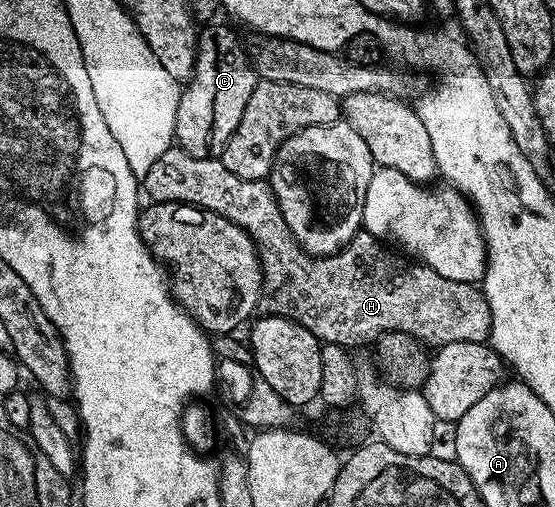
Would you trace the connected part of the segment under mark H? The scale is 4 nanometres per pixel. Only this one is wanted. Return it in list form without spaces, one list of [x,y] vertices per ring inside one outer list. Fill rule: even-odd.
[[[170,147],[155,159],[155,163],[151,163],[143,178],[143,189],[153,196],[150,198],[154,202],[179,201],[183,205],[197,205],[200,209],[215,211],[231,219],[231,223],[247,231],[247,235],[251,235],[257,244],[257,254],[261,257],[263,283],[258,310],[271,317],[290,317],[292,321],[298,321],[322,343],[350,343],[361,336],[376,339],[384,333],[406,333],[419,339],[426,347],[489,340],[491,309],[487,307],[484,292],[477,285],[443,279],[439,271],[394,251],[388,244],[364,231],[353,236],[338,253],[328,253],[326,257],[309,253],[295,239],[291,227],[287,227],[287,219],[283,219],[283,211],[279,211],[279,203],[268,184],[231,175],[219,159],[196,157],[180,147]]]

